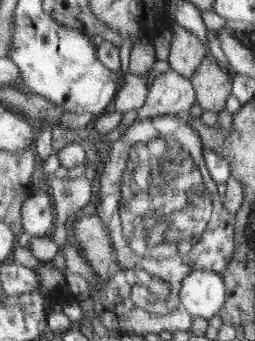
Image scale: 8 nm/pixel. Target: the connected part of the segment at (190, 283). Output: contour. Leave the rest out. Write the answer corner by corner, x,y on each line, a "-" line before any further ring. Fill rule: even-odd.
213,271
190,272
181,283
181,307
193,318
209,320
219,313
219,309
223,310
227,299
226,287
224,279

